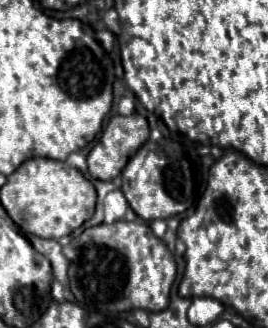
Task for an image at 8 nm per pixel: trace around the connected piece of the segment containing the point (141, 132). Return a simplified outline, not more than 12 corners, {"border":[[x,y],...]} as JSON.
{"border":[[139,113],[115,115],[87,155],[89,175],[113,181],[149,139]]}

